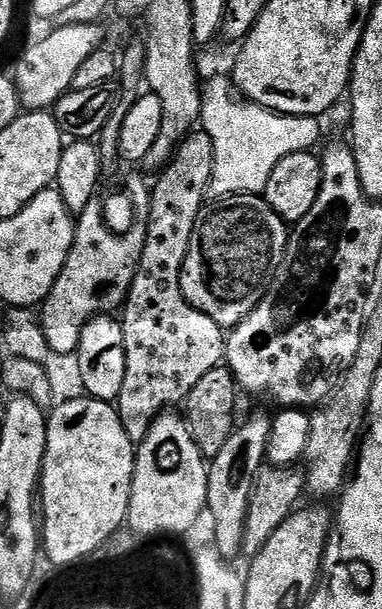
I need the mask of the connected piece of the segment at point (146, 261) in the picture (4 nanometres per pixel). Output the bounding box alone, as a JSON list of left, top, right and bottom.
[114,130,225,444]

